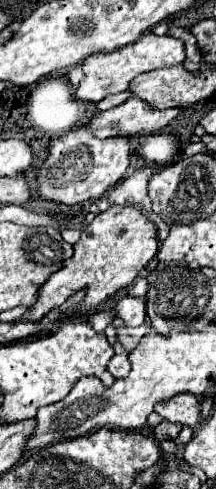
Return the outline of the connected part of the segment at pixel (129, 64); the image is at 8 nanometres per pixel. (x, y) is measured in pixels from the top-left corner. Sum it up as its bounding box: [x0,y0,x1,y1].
[75,30,185,102]

